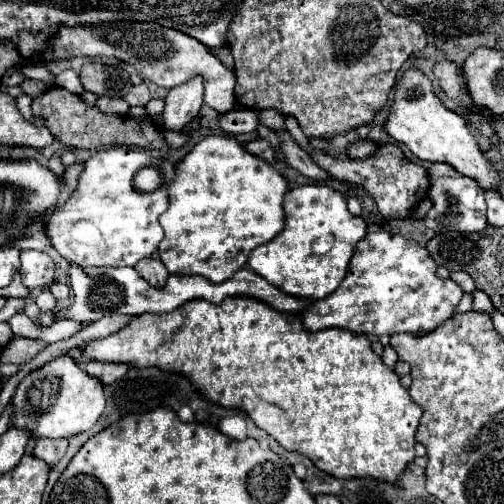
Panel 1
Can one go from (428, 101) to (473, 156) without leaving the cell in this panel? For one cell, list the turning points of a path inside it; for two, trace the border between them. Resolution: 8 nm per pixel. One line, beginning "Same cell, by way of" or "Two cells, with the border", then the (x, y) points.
Same cell, by way of (445, 133)

